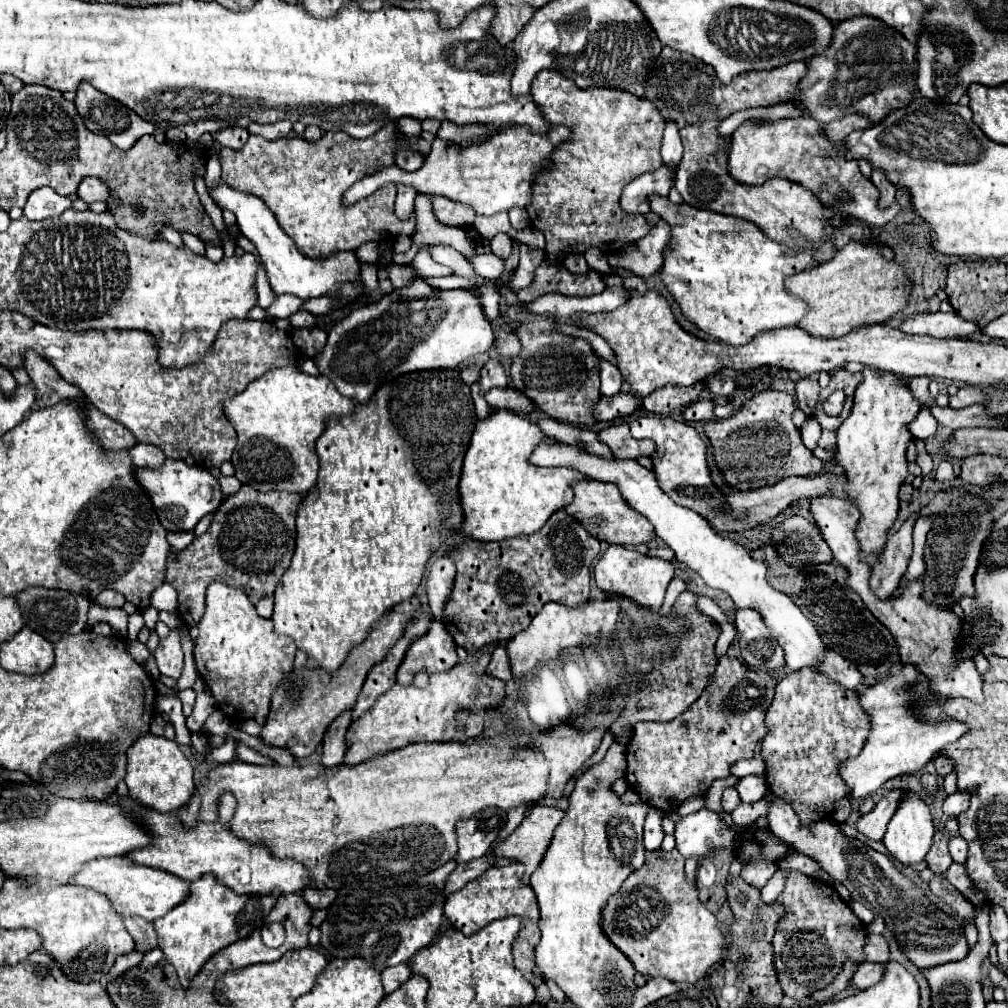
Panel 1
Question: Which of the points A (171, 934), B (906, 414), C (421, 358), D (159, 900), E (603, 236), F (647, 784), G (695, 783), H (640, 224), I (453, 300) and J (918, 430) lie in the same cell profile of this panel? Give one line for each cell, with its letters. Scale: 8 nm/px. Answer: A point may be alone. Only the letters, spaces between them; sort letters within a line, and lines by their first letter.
A
B
C I
D
E H
F G
J

